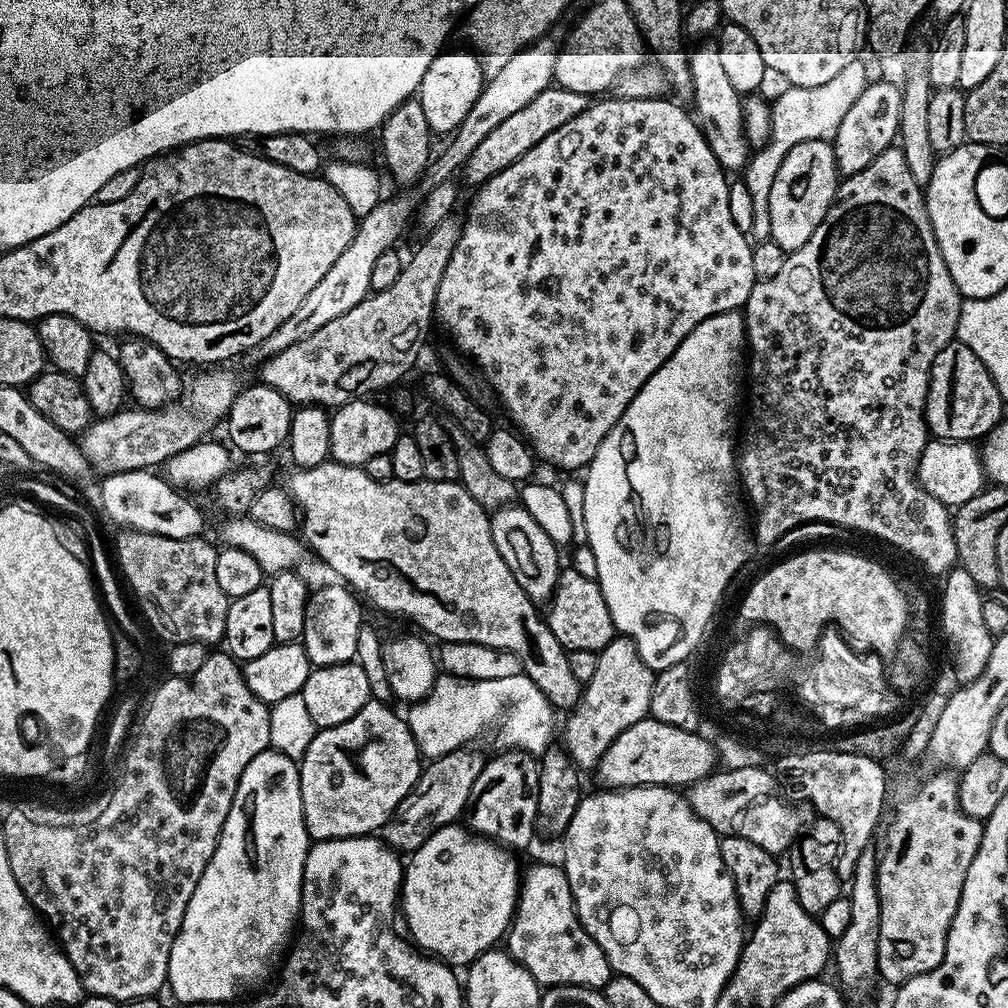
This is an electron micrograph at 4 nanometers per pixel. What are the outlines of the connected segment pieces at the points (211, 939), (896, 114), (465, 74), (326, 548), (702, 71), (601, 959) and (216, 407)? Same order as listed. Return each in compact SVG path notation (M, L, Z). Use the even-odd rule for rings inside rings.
M275 750L260 752L242 770L218 846L202 878L198 878L198 886L194 886L180 932L170 950L166 984L182 1003L224 1004L243 992L256 990L251 988L258 987L275 968L277 971L300 919L304 863L309 847L297 761Z
M873 79L866 90L862 90L854 106L850 106L849 112L842 117L842 126L838 126L836 139L831 141L836 155L836 171L841 177L847 178L858 174L858 170L866 170L866 166L870 166L878 154L893 147L900 130L903 101L901 85L891 84L888 80Z
M441 50L434 58L434 62L430 62L430 70L422 74L422 82L418 89L418 98L422 102L422 110L426 113L426 122L430 122L430 130L434 134L455 132L470 108L474 106L474 102L477 102L486 81L484 68L475 51L448 51Z
M325 462L313 468L292 470L292 473L288 476L288 484L286 483L286 491L291 496L293 504L302 513L303 543L311 551L313 548L341 576L339 579L357 597L364 600L365 598L368 599L374 607L381 608L382 611L389 612L392 616L405 616L406 619L413 620L421 628L421 630L419 629L421 633L427 634L426 632L429 632L430 635L437 636L440 642L444 644L484 644L486 647L496 648L499 652L509 652L516 655L523 668L523 675L531 678L538 686L538 690L542 690L542 694L546 694L546 698L552 703L553 709L571 710L576 707L580 700L582 685L570 671L568 652L558 642L558 638L554 638L554 634L550 630L547 619L542 615L541 609L532 603L531 598L526 594L526 590L522 590L522 586L518 586L518 578L514 578L514 574L510 574L510 566L506 566L506 562L502 562L502 554L498 554L498 546L494 546L492 521L489 513L482 506L478 506L478 502L474 502L474 498L470 498L470 494L456 480L422 479L418 482L402 482L394 479L375 480L370 478L370 474L364 472L363 467Z
M700 42L696 49L691 49L688 65L692 78L691 107L695 119L700 125L702 134L714 150L714 158L718 158L725 173L739 173L747 166L750 159L750 145L744 137L744 100L742 93L734 90L722 66L722 57L718 54L715 42Z
M559 863L536 864L529 872L527 869L523 873L520 898L516 901L516 913L512 916L512 924L506 933L506 951L526 970L530 970L532 977L541 986L573 984L583 988L602 990L612 981L614 975L602 946L598 946L598 942L590 938L590 934L578 918L570 882Z
M218 368L208 370L206 374L200 375L194 379L192 384L185 389L181 402L171 402L163 405L159 409L139 409L127 408L121 409L112 416L99 417L84 429L80 436L80 445L88 459L88 463L93 469L100 470L102 474L111 474L113 472L143 471L156 468L158 464L167 463L171 457L174 457L189 449L194 444L201 443L205 436L219 421L220 423L227 417L228 410L236 397L242 390L241 384L238 384L236 375Z

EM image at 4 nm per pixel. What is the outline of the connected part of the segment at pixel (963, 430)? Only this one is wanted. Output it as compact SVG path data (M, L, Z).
M959 342L950 343L940 351L938 358L934 358L924 421L928 423L929 433L935 439L979 441L1000 423L1005 415L1004 408L1006 402L998 394L994 378L990 378L986 366L982 366L978 354L974 354L970 346Z

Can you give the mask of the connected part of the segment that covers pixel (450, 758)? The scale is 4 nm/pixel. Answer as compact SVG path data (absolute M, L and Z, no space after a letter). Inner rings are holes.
M458 746L446 755L435 757L423 767L415 786L384 824L380 834L394 850L413 852L425 844L426 838L442 826L457 821L468 805L474 781L487 764L487 757L476 746Z

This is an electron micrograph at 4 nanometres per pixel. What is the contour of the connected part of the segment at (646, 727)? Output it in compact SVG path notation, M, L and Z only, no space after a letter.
M651 718L639 720L630 726L630 730L622 730L622 734L610 742L610 750L606 750L606 754L602 754L596 763L594 775L608 790L641 788L647 784L693 784L709 776L718 764L717 745L700 735L699 731L678 730L678 726L666 726L666 722Z

